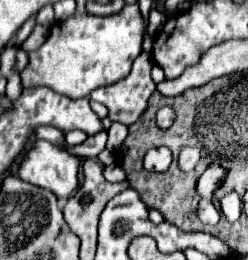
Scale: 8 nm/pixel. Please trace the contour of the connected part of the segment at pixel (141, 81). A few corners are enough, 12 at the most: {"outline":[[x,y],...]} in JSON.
{"outline":[[141,52],[127,78],[95,90],[108,117],[127,126],[155,92],[153,58]]}

